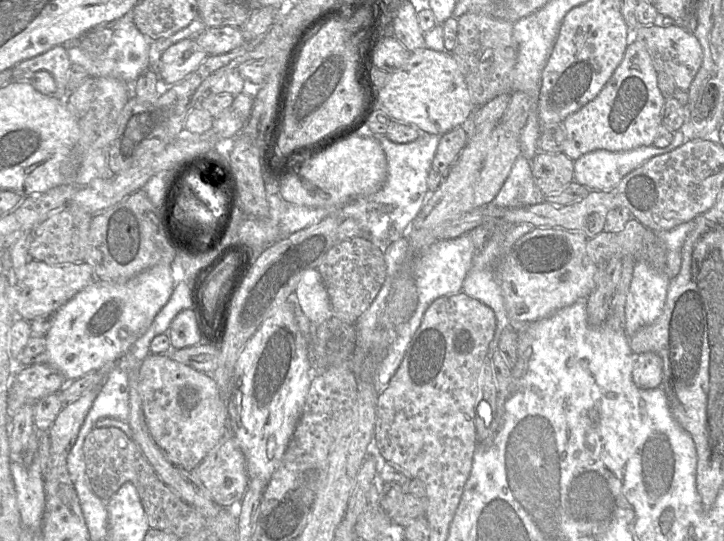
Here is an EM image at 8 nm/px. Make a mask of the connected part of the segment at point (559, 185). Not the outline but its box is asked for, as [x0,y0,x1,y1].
[532,151,574,195]

